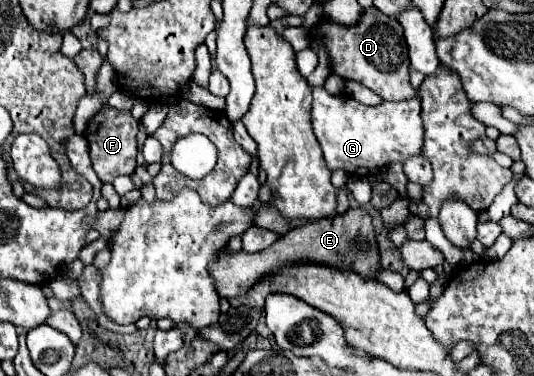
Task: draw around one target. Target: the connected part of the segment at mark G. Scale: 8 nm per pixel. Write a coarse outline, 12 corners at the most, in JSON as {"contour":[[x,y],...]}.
{"contour":[[313,88],[329,170],[421,154],[419,98],[365,106]]}

